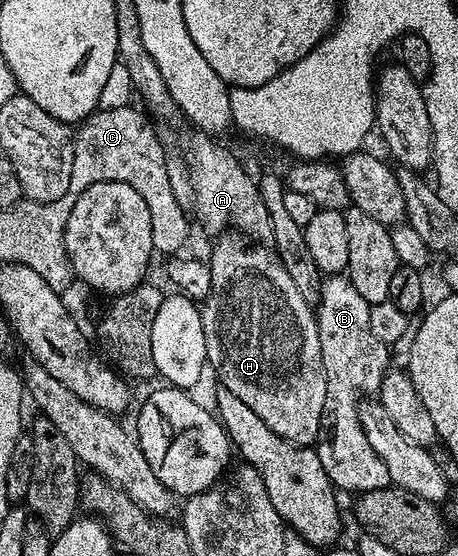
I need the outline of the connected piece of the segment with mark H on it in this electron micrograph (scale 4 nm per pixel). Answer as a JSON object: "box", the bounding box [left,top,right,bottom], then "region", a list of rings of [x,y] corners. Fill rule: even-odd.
{"box":[200,233,327,447],"region":[[[229,233],[218,234],[213,252],[207,255],[211,289],[200,309],[208,366],[217,370],[220,386],[235,393],[243,405],[253,410],[255,417],[265,422],[271,433],[279,433],[279,437],[296,447],[313,447],[323,434],[327,401],[327,377],[319,345],[317,316],[268,246],[250,245],[244,238],[236,238],[232,239]]]}

